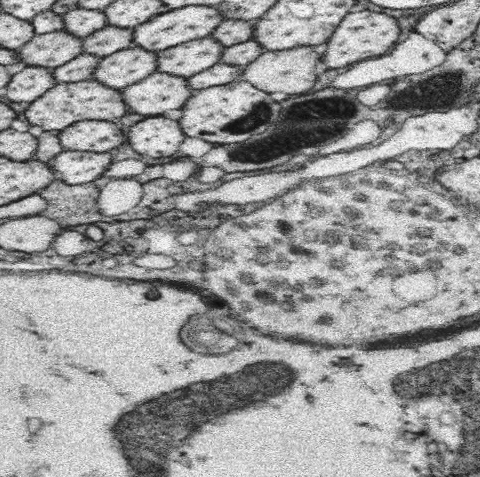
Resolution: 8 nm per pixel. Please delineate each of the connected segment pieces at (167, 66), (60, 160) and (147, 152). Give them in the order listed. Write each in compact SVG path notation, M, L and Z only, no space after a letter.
M211 35L157 51L157 70L188 79L221 60L223 44Z
M63 150L51 159L48 165L53 169L55 180L70 185L82 185L89 182L103 182L103 174L111 165L111 160L110 151Z
M164 115L150 116L138 121L129 128L127 136L128 142L135 152L150 158L166 158L166 156L173 156L175 152L178 152L180 144L187 137L181 131L178 121L166 118Z

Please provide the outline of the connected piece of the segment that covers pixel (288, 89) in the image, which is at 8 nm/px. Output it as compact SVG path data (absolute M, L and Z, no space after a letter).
M298 46L290 50L265 50L256 60L244 66L240 79L268 94L276 93L283 97L303 95L318 82L318 64L321 56L316 46Z

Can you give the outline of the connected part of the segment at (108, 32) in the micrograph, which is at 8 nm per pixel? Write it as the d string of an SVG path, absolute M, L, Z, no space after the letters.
M106 26L82 39L83 52L100 58L133 46L133 29Z

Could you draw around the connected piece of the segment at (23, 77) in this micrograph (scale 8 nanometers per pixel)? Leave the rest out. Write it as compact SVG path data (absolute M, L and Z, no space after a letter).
M25 66L2 91L10 102L32 102L56 86L52 68Z

